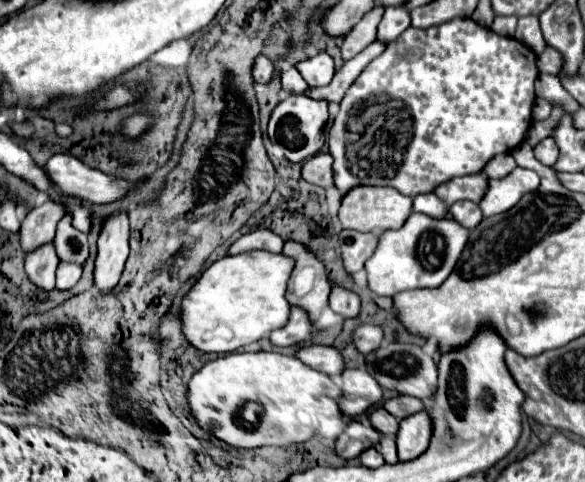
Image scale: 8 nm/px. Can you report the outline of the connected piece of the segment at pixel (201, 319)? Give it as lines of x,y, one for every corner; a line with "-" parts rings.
248,250
214,262
182,300
184,334
188,342
202,352
228,354
284,326
292,308
286,300
286,286
294,264
294,258
268,250

